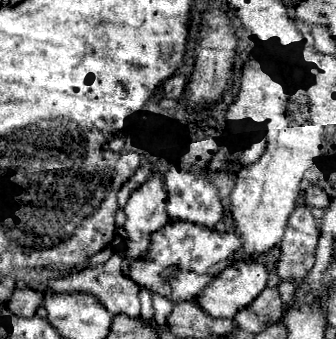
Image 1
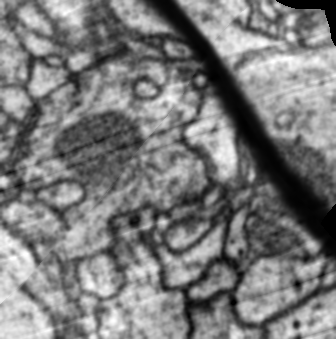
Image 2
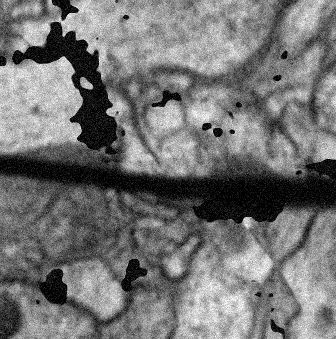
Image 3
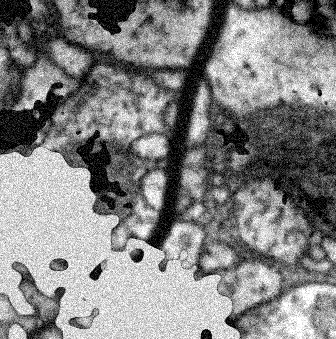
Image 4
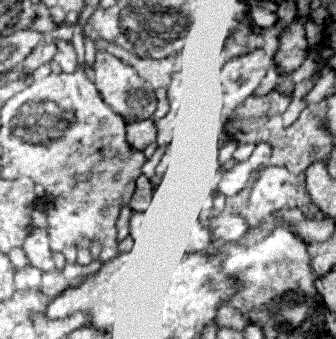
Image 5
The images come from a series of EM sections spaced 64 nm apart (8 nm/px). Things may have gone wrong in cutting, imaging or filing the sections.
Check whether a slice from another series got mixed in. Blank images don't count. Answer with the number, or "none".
5

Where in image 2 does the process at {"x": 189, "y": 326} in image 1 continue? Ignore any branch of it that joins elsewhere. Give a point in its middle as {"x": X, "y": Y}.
{"x": 219, "y": 277}

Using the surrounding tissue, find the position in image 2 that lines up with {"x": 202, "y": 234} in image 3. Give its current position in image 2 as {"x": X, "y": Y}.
{"x": 156, "y": 249}

